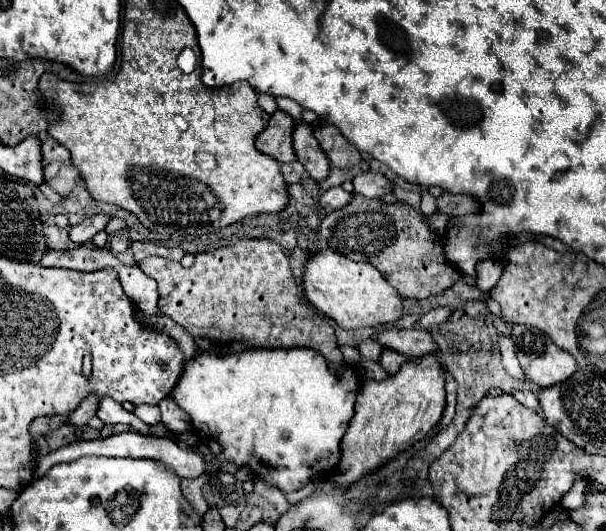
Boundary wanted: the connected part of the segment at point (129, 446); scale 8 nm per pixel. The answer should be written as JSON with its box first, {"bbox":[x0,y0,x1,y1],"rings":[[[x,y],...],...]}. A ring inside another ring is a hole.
{"bbox":[37,431,205,479],"rings":[[[125,431],[119,435],[111,435],[107,439],[97,439],[97,441],[77,441],[71,445],[65,445],[57,451],[47,453],[45,457],[39,459],[39,467],[37,473],[39,477],[45,475],[55,463],[63,463],[63,461],[75,461],[83,455],[103,455],[103,457],[133,457],[133,459],[155,459],[165,463],[171,471],[175,471],[181,479],[195,479],[199,475],[205,473],[205,463],[201,459],[201,455],[193,449],[181,449],[173,439],[169,437],[153,437],[153,435],[143,435],[139,431]]]}

